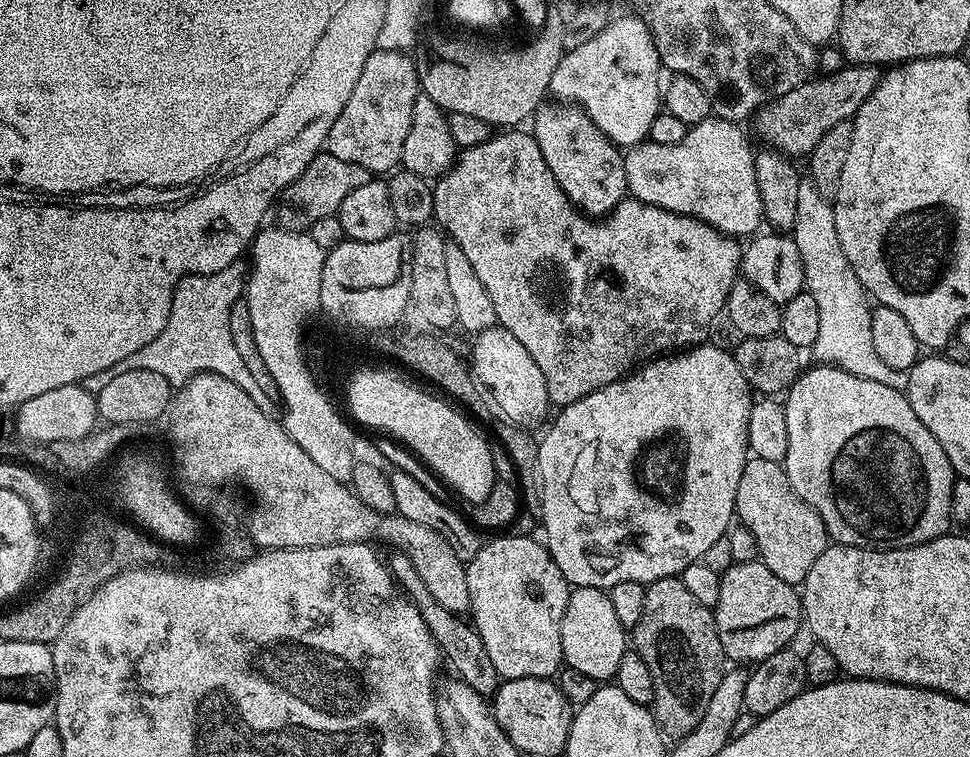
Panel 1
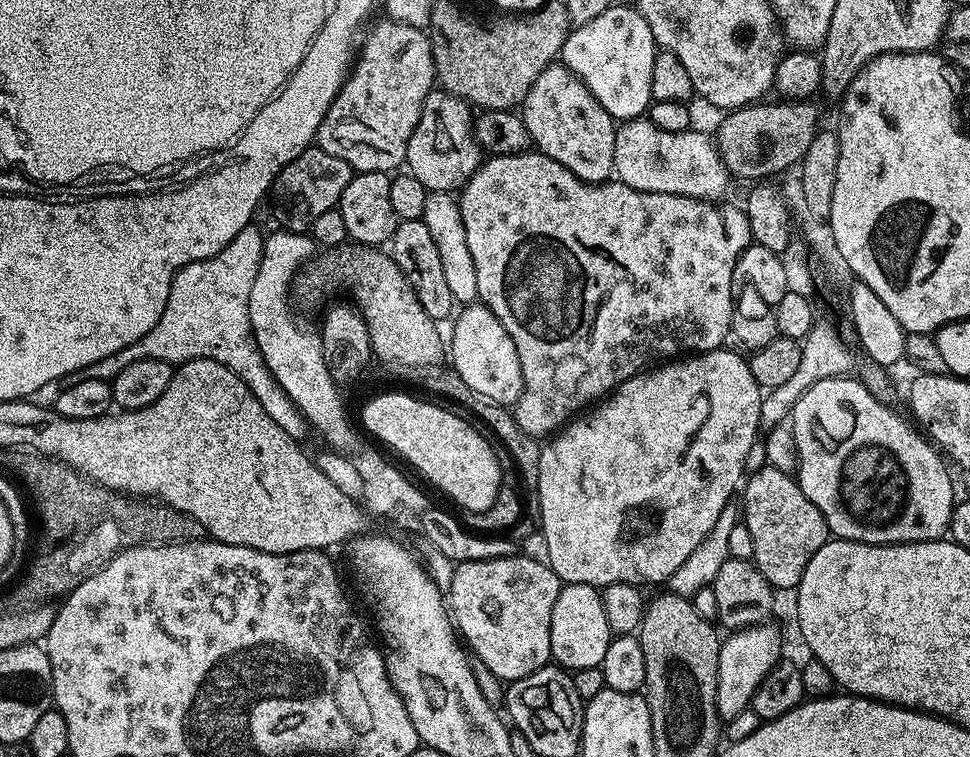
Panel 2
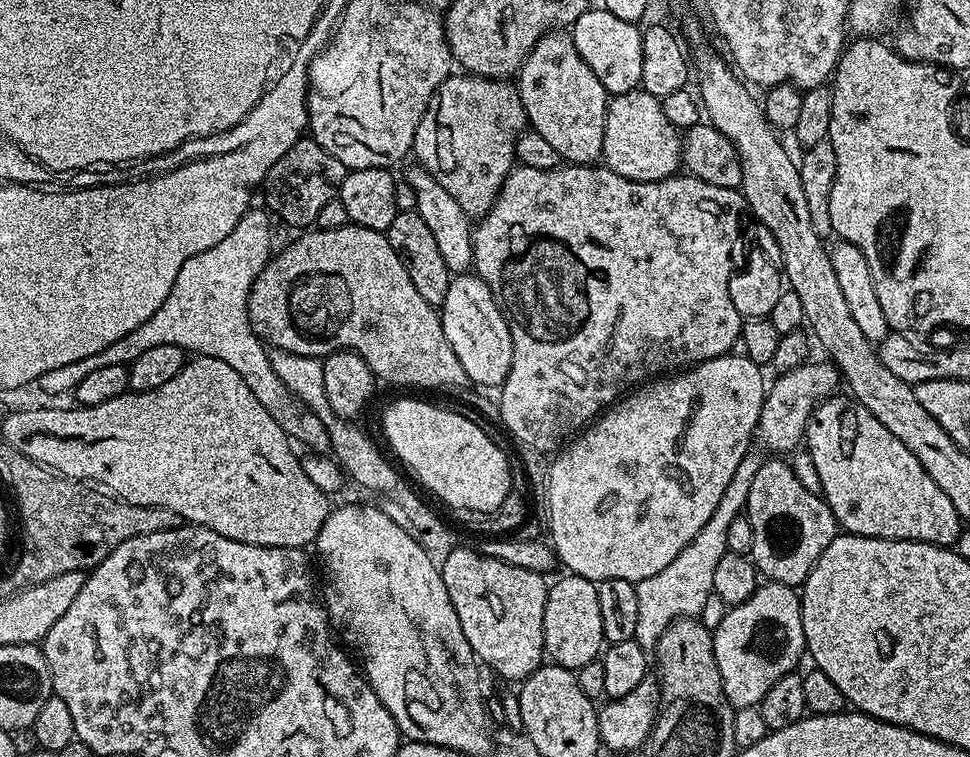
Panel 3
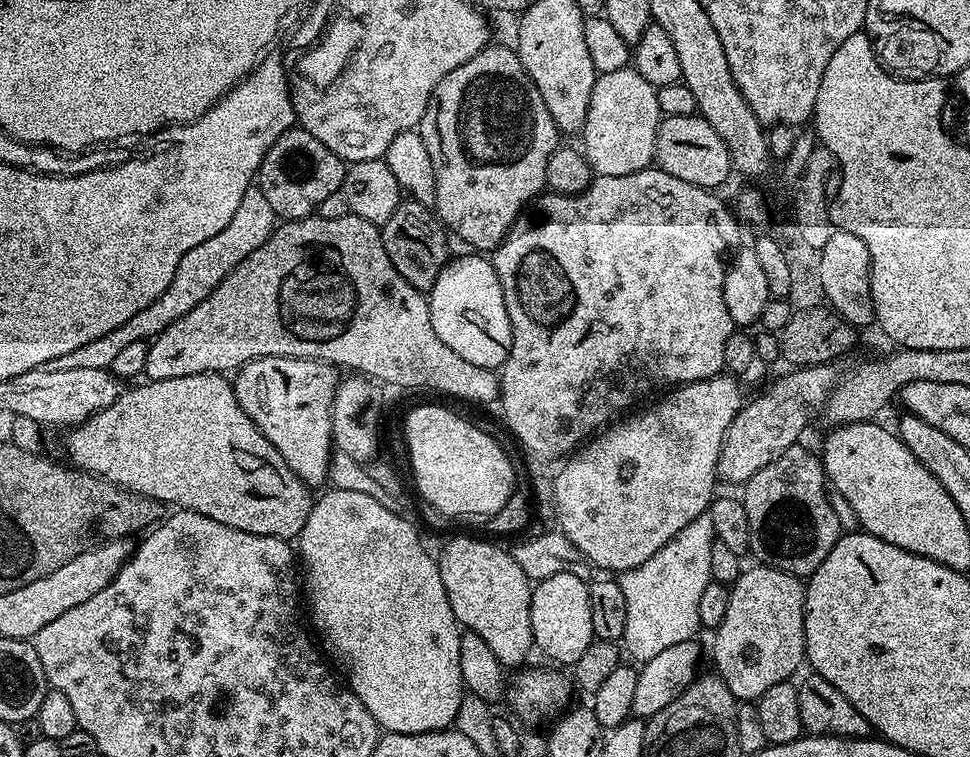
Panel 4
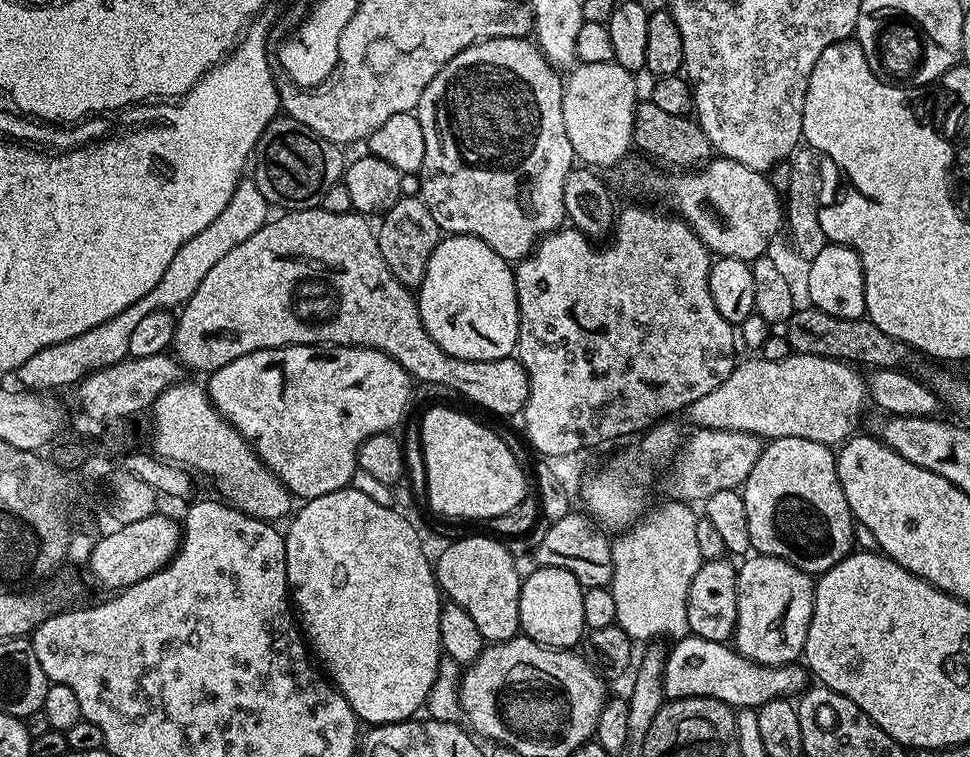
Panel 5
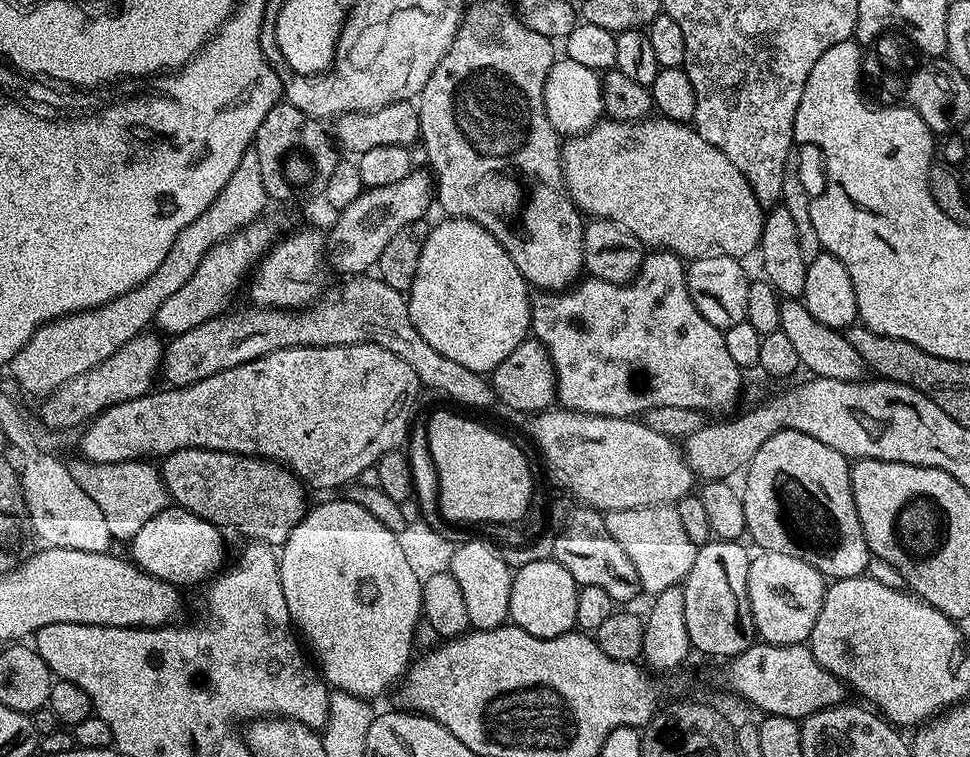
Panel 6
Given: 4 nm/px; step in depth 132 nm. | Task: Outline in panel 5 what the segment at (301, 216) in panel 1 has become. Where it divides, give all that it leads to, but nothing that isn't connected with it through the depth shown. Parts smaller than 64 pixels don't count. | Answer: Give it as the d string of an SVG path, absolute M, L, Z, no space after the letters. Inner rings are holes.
M287 114L277 115L264 127L254 151L254 179L258 190L262 190L269 205L276 207L277 204L280 210L315 208L330 186L341 183L346 159L340 152L343 152L341 145L331 144L326 138L314 134L310 126L302 126L302 122Z

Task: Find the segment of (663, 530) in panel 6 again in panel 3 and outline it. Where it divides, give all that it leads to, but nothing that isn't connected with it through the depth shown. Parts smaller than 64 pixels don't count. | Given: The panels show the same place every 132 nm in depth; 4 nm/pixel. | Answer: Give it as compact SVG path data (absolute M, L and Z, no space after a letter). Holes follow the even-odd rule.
M756 450L749 451L747 456L738 462L738 470L734 470L734 478L730 478L730 486L726 486L726 494L722 494L722 502L718 502L718 510L698 530L698 534L688 543L686 550L666 566L666 570L658 570L651 578L646 578L636 585L638 594L638 630L635 640L638 646L646 650L655 649L658 638L675 620L699 617L702 606L706 606L706 598L710 598L714 586L714 570L718 567L718 561L722 559L728 550L726 533L730 530L730 522L741 515L747 509L750 498L750 486L758 470L762 470L765 457L759 456Z

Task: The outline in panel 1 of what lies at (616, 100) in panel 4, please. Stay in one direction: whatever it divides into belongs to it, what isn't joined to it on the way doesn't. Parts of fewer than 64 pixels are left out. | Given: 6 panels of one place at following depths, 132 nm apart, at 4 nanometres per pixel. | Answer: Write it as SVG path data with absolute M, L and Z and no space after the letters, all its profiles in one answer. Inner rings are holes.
M709 118L701 124L691 125L682 142L674 146L645 142L627 149L624 169L631 199L665 208L667 212L676 212L679 216L699 220L700 223L731 238L748 238L759 233L760 224L762 225L765 217L763 200L755 176L756 157L747 134L740 128L743 127L739 123L730 120Z

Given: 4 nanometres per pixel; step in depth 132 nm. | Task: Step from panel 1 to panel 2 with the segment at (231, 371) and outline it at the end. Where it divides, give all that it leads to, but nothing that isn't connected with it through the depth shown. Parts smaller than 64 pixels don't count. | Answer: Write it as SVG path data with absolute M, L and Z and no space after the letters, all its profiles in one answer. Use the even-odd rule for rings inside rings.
M255 223L247 224L221 252L180 269L172 277L170 298L166 310L162 310L162 318L158 318L158 322L154 322L152 329L138 338L138 342L89 366L87 379L111 382L126 370L126 366L130 366L130 362L139 360L161 360L170 366L179 366L188 360L213 360L234 370L234 374L250 386L254 398L262 402L266 414L270 414L270 418L274 418L290 438L303 441L303 436L310 432L310 425L286 390L282 390L272 377L272 371L265 366L252 337L250 289L254 287L254 278L258 278L265 237L265 233L256 227Z

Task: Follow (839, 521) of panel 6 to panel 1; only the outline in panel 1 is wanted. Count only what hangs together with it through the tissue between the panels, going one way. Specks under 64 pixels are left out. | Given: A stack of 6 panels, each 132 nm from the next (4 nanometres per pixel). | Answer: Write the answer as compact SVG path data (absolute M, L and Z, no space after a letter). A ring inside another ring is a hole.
M753 455L744 463L742 478L738 478L736 516L758 541L760 563L770 570L770 574L778 574L782 582L793 586L803 585L814 562L818 562L830 546L822 518L796 493L794 486L790 486L790 478L780 462Z

